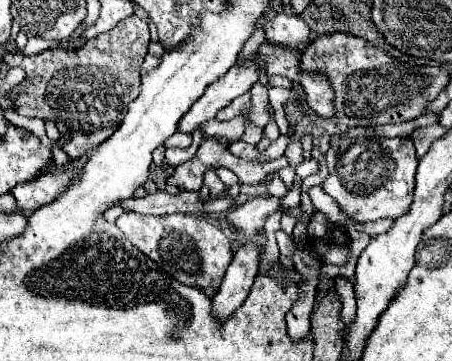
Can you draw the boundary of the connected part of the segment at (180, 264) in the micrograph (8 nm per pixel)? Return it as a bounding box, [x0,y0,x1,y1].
[116,212,232,296]

